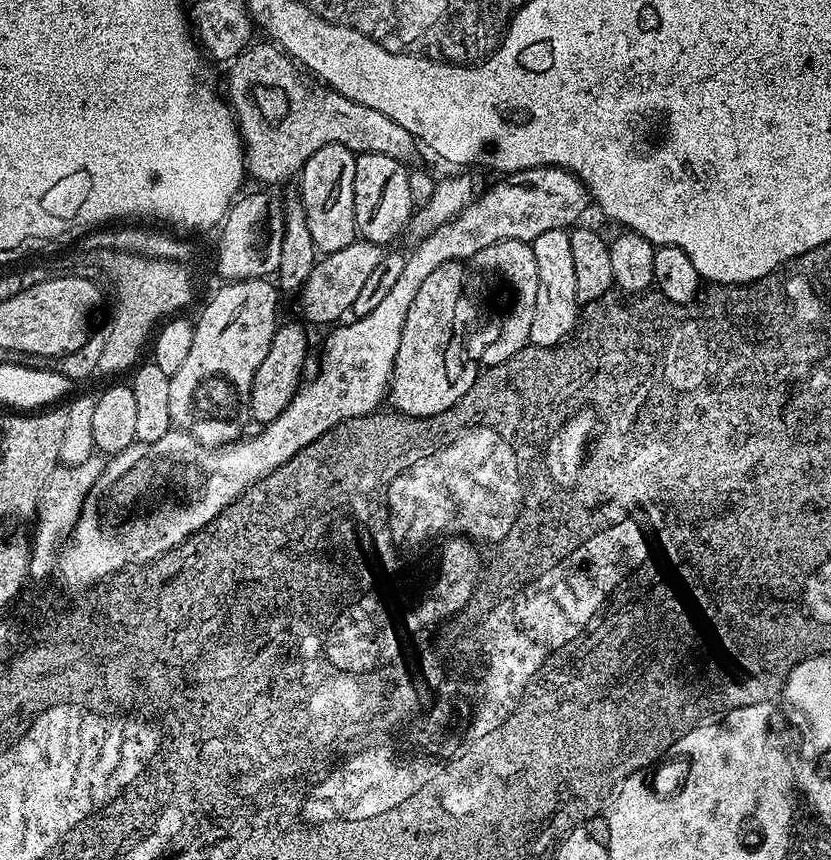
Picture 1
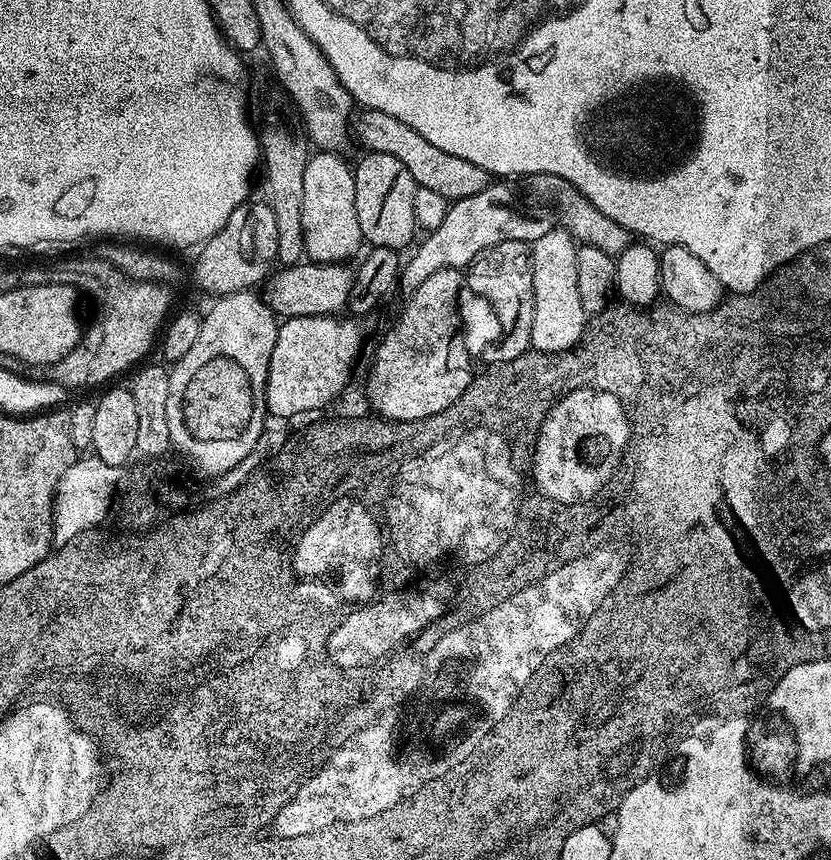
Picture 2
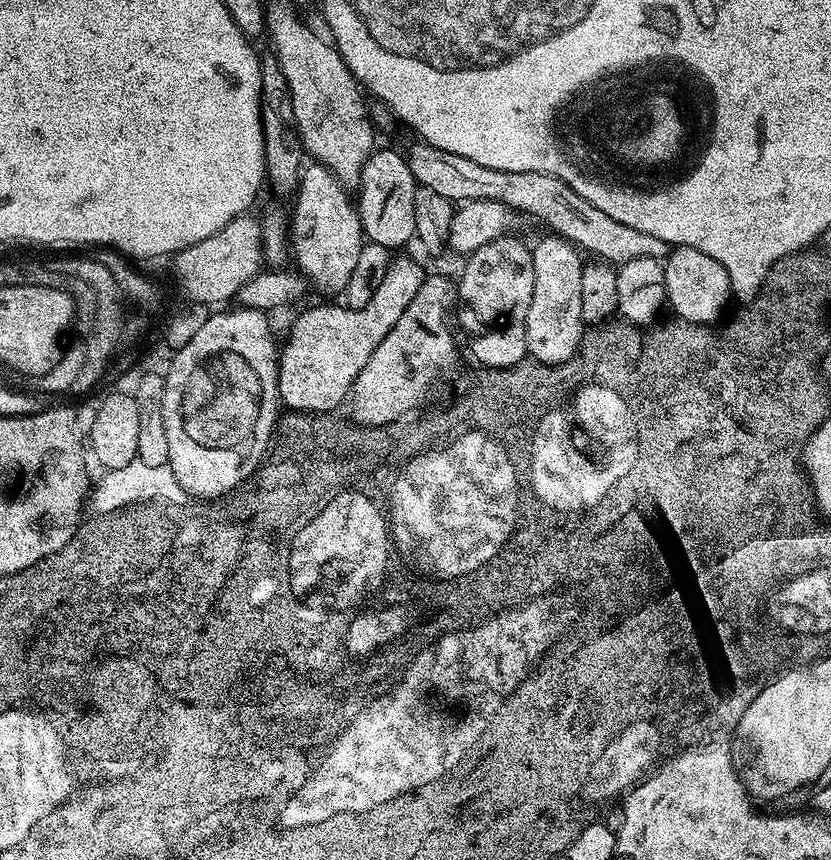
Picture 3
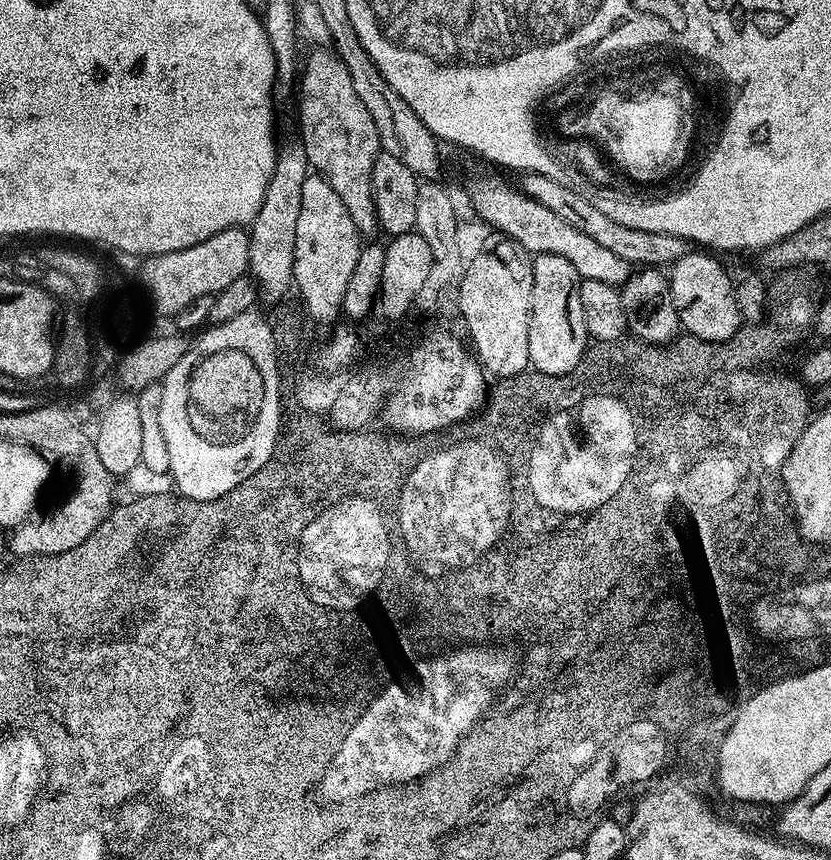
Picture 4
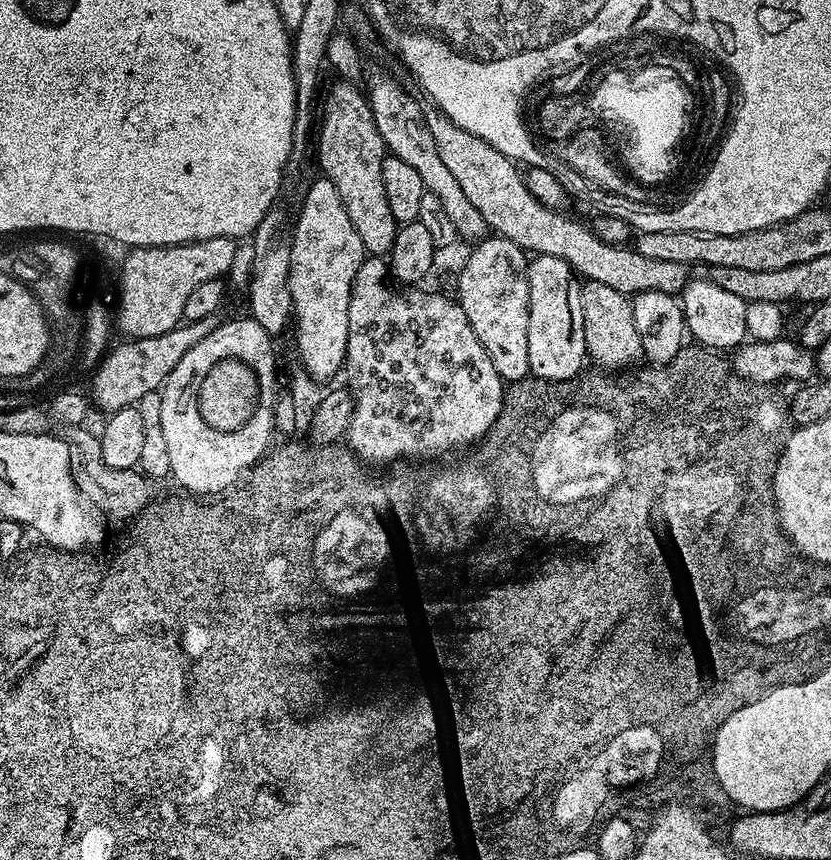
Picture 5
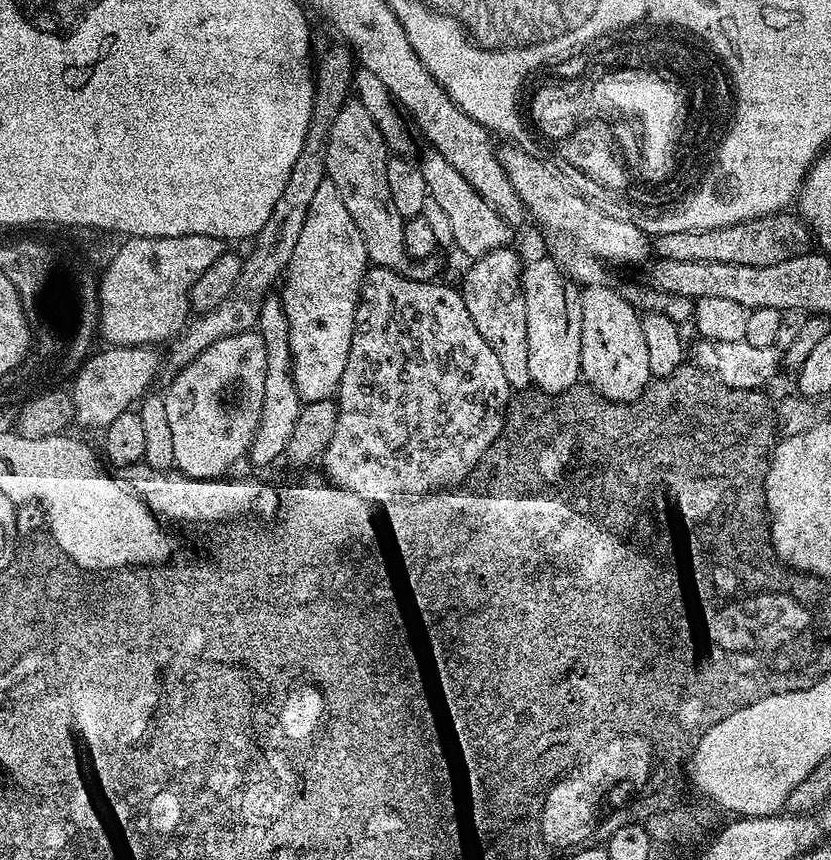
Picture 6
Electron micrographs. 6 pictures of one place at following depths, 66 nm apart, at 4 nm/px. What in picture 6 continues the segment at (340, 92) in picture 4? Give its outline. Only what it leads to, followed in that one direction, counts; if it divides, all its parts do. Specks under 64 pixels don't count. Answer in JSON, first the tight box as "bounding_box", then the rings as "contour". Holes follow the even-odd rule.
{"bounding_box":[327,102,440,281],"contour":[[[359,102],[345,104],[328,131],[327,179],[332,180],[334,186],[338,186],[342,203],[350,213],[350,218],[354,218],[354,226],[358,226],[358,234],[362,234],[362,242],[366,242],[369,265],[389,268],[402,276],[409,276],[411,280],[435,281],[440,272],[439,259],[414,260],[404,245],[406,217],[394,210],[394,198],[390,198],[390,185],[386,183],[389,159],[390,149],[374,119]]]}

